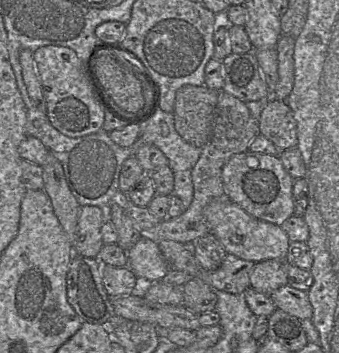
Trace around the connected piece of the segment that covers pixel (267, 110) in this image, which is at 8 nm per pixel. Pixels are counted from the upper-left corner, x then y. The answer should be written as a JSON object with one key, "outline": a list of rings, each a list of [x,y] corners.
{"outline":[[[269,99],[258,120],[259,133],[280,151],[298,145],[297,123],[286,100]]]}

